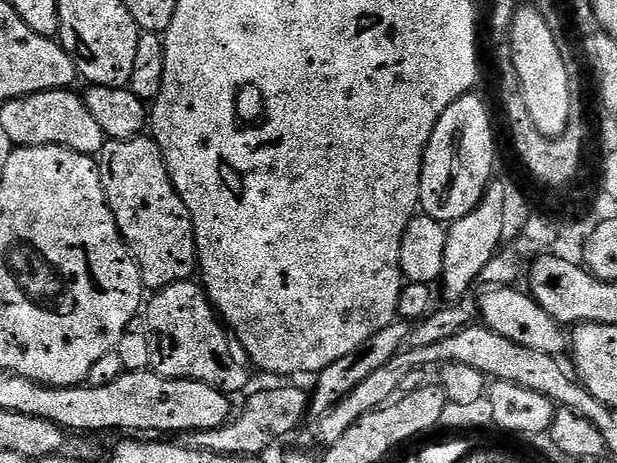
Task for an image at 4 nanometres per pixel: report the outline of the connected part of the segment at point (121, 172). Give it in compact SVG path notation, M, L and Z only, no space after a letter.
M151 136L129 141L105 140L98 154L100 178L108 206L148 291L159 291L197 276L196 236L190 211L168 174L164 156Z

